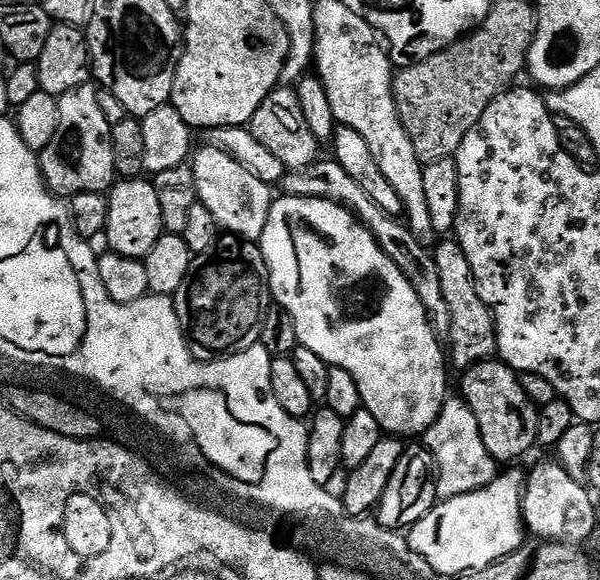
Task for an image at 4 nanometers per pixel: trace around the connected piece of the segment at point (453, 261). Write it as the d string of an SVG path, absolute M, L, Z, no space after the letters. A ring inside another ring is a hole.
M454 238L440 239L434 245L433 255L437 262L437 278L441 278L441 294L445 294L445 306L449 306L451 319L449 360L454 367L456 364L459 370L466 370L496 355L495 317L477 294L469 258L465 258L465 250L461 250L459 241Z

